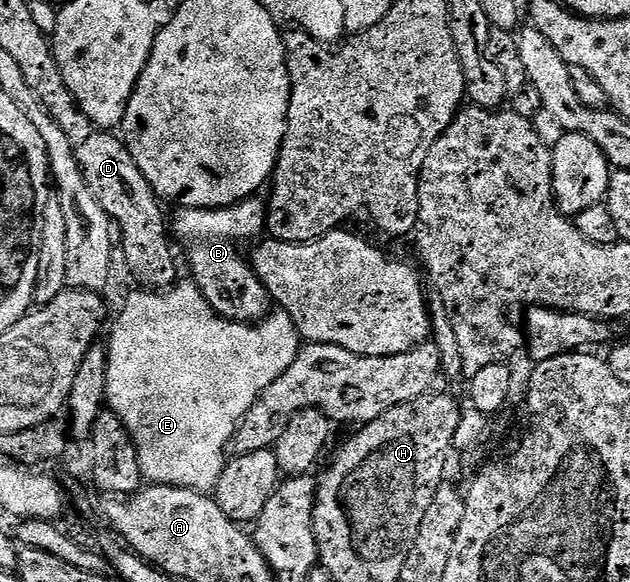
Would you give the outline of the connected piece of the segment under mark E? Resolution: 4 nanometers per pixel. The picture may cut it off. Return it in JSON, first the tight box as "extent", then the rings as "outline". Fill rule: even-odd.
{"extent":[106,280,302,494],"outline":[[[191,280],[177,281],[175,286],[163,292],[153,292],[143,288],[137,289],[135,292],[137,294],[132,294],[125,300],[124,307],[121,308],[120,315],[117,316],[116,323],[112,326],[112,339],[106,342],[108,352],[107,409],[114,411],[128,430],[128,435],[132,438],[138,452],[140,471],[143,472],[149,483],[158,486],[177,486],[183,490],[197,490],[200,494],[208,494],[215,491],[218,480],[222,476],[226,465],[224,449],[229,449],[232,437],[236,434],[236,428],[246,416],[246,412],[258,400],[262,391],[270,388],[270,384],[274,384],[274,380],[278,380],[278,376],[282,376],[282,372],[286,372],[286,368],[290,368],[290,364],[294,364],[294,360],[300,355],[302,349],[300,333],[294,320],[282,309],[269,313],[267,318],[261,318],[255,324],[231,322],[229,318],[221,318],[214,312],[214,308],[210,308],[206,296],[202,296],[202,292]]]}

